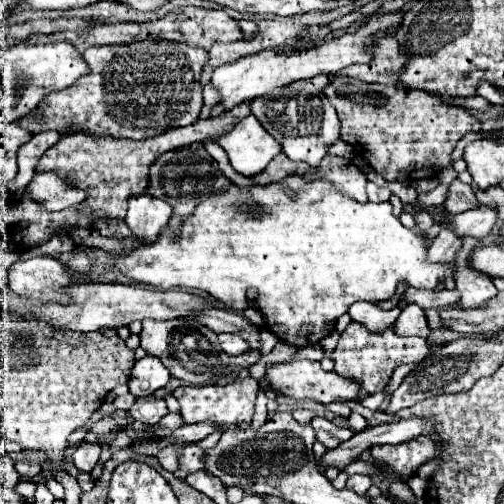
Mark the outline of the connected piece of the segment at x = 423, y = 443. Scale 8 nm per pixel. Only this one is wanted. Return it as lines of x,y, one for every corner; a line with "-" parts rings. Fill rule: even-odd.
419,436
397,446
373,446
371,456
375,462
385,464
401,476
413,476
421,464
439,456
439,444
431,436

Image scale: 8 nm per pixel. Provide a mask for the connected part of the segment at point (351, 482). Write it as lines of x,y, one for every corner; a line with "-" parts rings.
355,474
355,476
351,476
349,480
347,480
347,486
345,488
349,488
349,490
353,490
355,494
359,494
359,496
365,496
365,492
371,488
371,478
369,476
361,476
361,474

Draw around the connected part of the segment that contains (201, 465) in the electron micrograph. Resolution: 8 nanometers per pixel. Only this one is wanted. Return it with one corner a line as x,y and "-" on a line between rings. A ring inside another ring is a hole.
195,442
183,446
181,466
179,466
179,472
175,472
175,476
185,478
185,474
199,470
205,470
205,450
199,448

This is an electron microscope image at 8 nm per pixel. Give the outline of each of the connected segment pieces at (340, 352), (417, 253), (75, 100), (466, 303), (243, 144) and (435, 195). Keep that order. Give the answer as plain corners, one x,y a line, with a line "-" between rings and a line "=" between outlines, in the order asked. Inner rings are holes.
351,322
345,332
341,334
337,348
333,350
333,362
335,368
333,372
337,372
343,378
351,378
359,384
359,400
375,394
379,390
385,388
385,384
389,382
393,370
401,364
401,362
419,362
423,360
423,356
427,356
427,340
419,338
419,336
399,336
395,332
393,326
385,328
383,332
371,332
367,330
363,324
359,322
=
289,174
267,186
235,186
231,184
213,206
213,196
201,202
181,228
179,240
169,242
169,232
163,230
157,242
141,244
127,256
117,256
117,268
133,278
171,290
177,286
205,290
229,310
243,312
251,302
247,290
257,290
257,310
265,318
265,326
281,342
303,348
319,344
335,330
339,316
353,302
389,300
401,282
413,288
435,290
445,274
455,272
455,262
429,262
429,244
423,232
405,228
393,214
391,202
357,202
335,190
325,178
307,180
301,174
=
143,40
143,42
131,42
131,44
121,44
121,46
97,46
97,48
89,48
83,52
83,60
87,60
89,66
89,74
81,76
73,86
61,90
61,92
51,92
47,94
39,106
35,110
31,110
25,118
21,118
17,124
27,128
29,132
43,132
43,130
57,130
61,136
67,136
71,132
67,132
65,128
69,126
77,126
79,130
87,130
87,134
95,134
95,136
111,136
111,138
127,138
127,140
143,140
143,138
151,138
157,136
161,132
173,130
173,128
181,128
181,126
189,126
197,120
201,106
203,106
203,96
201,96
201,86
199,86
199,74
203,68
203,62
207,62
207,52
199,46
187,46
185,42
173,42
173,40
=
469,238
467,242
463,242
463,248
457,256
459,258
459,270
455,274
455,282
457,282
457,290
459,290
461,298
455,306
463,308
463,310
485,308
485,304
497,294
497,288
493,286
491,278
487,278
485,274
475,274
473,270
467,270
463,266
463,262
467,262
467,254
471,254
471,250
475,246
479,246
479,242
=
249,114
229,134
215,138
227,152
235,172
243,176
259,174
281,152
279,142
261,126
261,122
=
439,184
439,186
437,186
435,190
431,190
431,192
419,192
419,194
417,194
417,202
419,202
419,204
429,204
429,206
433,206
433,204
443,204
445,196
447,196
447,186
445,186
445,184

